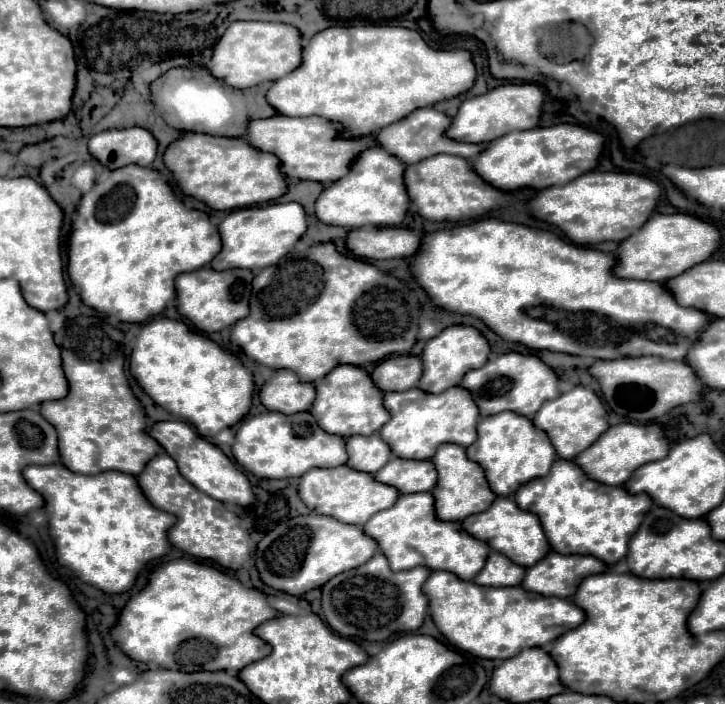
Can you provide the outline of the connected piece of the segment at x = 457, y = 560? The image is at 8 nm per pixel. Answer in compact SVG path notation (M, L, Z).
M431 493L401 495L393 507L375 513L365 523L363 531L369 537L377 539L379 549L387 555L393 571L425 565L431 571L445 569L469 581L483 569L483 563L491 553L491 547L487 547L487 543L479 543L479 539L467 535L459 523L435 519L435 499L431 499Z

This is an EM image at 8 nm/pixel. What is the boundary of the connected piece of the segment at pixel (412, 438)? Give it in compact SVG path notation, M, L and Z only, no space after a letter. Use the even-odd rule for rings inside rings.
M419 387L407 391L391 391L385 395L385 407L391 413L379 435L391 445L393 453L403 459L431 459L439 445L457 443L469 447L477 439L479 407L471 403L471 395L463 387L451 387L443 393L427 393Z

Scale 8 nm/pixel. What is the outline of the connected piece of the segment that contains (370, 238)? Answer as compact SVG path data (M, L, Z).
M361 227L347 237L351 253L365 259L415 257L419 243L423 243L423 235L405 227Z

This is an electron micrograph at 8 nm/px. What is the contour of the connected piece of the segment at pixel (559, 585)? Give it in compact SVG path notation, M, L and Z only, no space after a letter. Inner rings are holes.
M553 551L543 561L527 569L521 587L527 591L537 591L539 595L567 599L575 595L585 577L607 569L609 565L593 555L561 555Z

